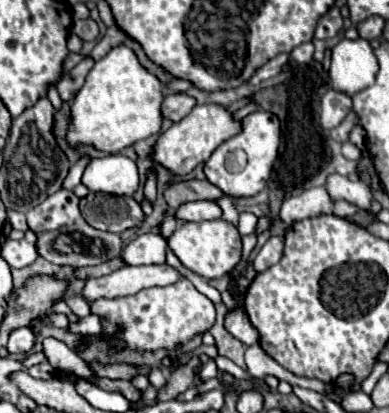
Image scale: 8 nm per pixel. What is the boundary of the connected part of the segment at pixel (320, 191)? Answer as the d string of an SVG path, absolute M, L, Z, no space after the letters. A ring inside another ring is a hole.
M324 186L318 188L308 188L298 196L290 196L282 202L278 218L292 226L294 222L314 218L320 214L330 214L332 212L332 200L326 192Z

